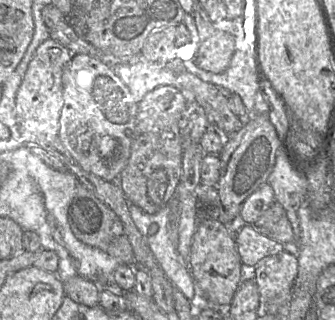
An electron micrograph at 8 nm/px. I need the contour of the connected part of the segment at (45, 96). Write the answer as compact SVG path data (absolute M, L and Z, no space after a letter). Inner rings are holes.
M48 39L37 49L19 87L16 113L19 125L28 131L59 130L59 120L64 104L62 76L74 54L60 43Z

